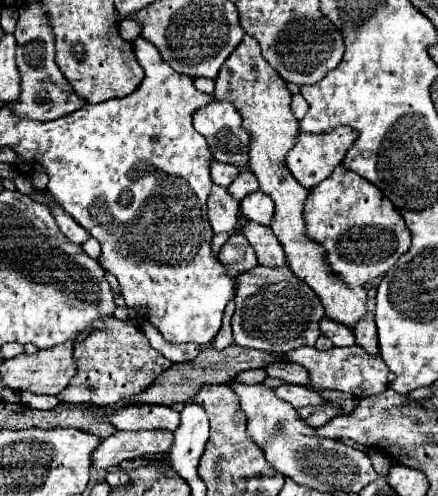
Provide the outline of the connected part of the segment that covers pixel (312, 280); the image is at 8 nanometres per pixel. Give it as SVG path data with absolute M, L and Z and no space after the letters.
M245 33L243 41L223 63L215 81L213 97L233 103L241 113L241 125L249 133L249 169L259 179L261 191L267 193L275 203L271 229L285 249L291 271L319 295L327 317L335 319L341 325L355 327L355 323L367 313L367 291L363 287L345 287L343 283L337 283L337 279L333 279L329 271L325 271L321 247L313 247L313 243L305 239L305 221L301 221L301 207L305 205L307 189L301 187L285 167L285 155L295 143L299 123L289 107L291 93L287 89L287 83L263 59L255 37Z

